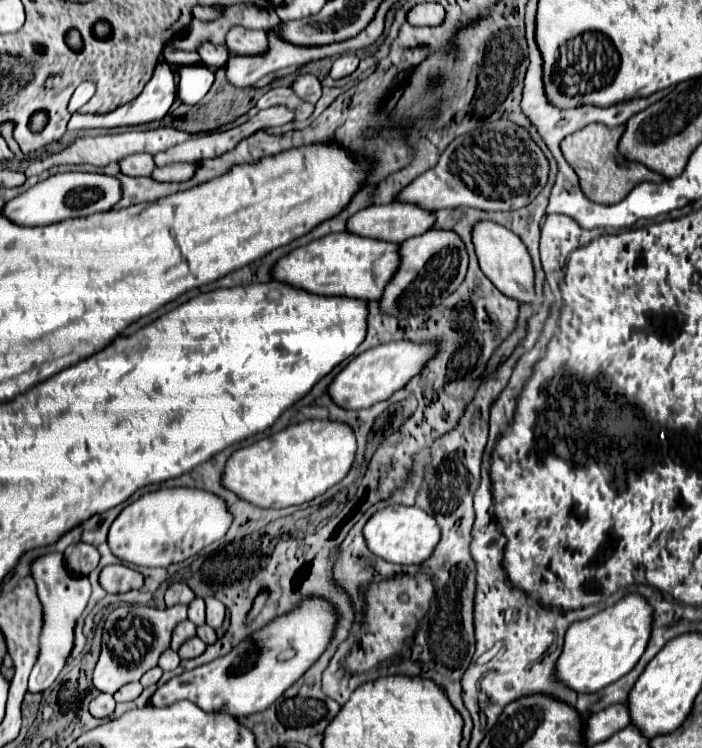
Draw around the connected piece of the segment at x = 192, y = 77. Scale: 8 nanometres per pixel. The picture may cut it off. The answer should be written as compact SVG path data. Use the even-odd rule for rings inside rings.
M178 68L178 98L184 104L200 102L214 82L210 68Z

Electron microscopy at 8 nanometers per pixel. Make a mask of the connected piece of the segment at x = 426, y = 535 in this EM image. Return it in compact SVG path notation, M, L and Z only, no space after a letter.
M388 506L380 512L376 512L368 524L364 526L364 538L366 538L366 544L368 548L384 558L386 562L392 562L392 564L402 564L402 566L418 566L422 562L426 562L438 542L440 542L440 526L436 524L436 520L422 512L420 508L416 506Z

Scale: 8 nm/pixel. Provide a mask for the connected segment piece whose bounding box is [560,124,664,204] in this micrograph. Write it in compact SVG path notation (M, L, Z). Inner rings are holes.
M588 124L586 128L566 136L566 140L562 140L562 144L560 144L566 160L578 172L582 192L586 192L590 196L590 200L594 200L594 202L614 204L614 202L622 200L636 184L658 182L660 178L664 178L662 174L646 168L640 162L628 162L628 160L620 158L618 142L620 142L624 130L626 130L626 126L610 128L606 124Z

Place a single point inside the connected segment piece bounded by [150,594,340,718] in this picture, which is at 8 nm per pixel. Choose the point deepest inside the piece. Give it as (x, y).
(253, 675)

